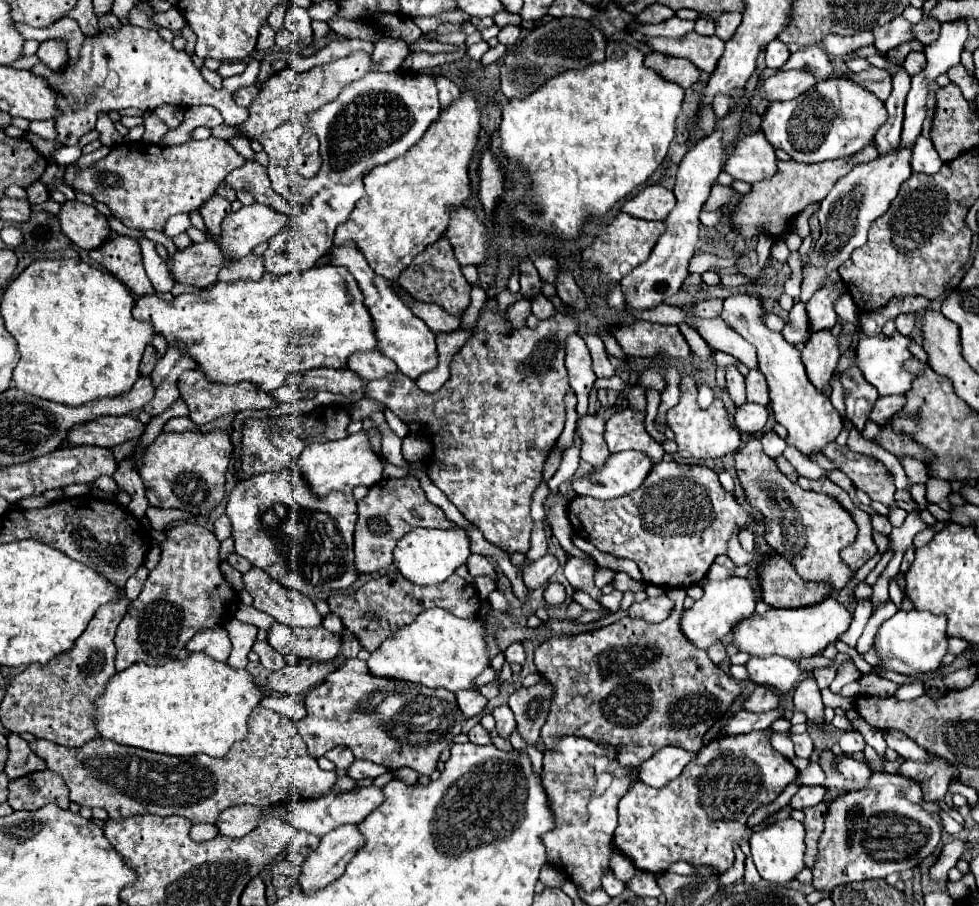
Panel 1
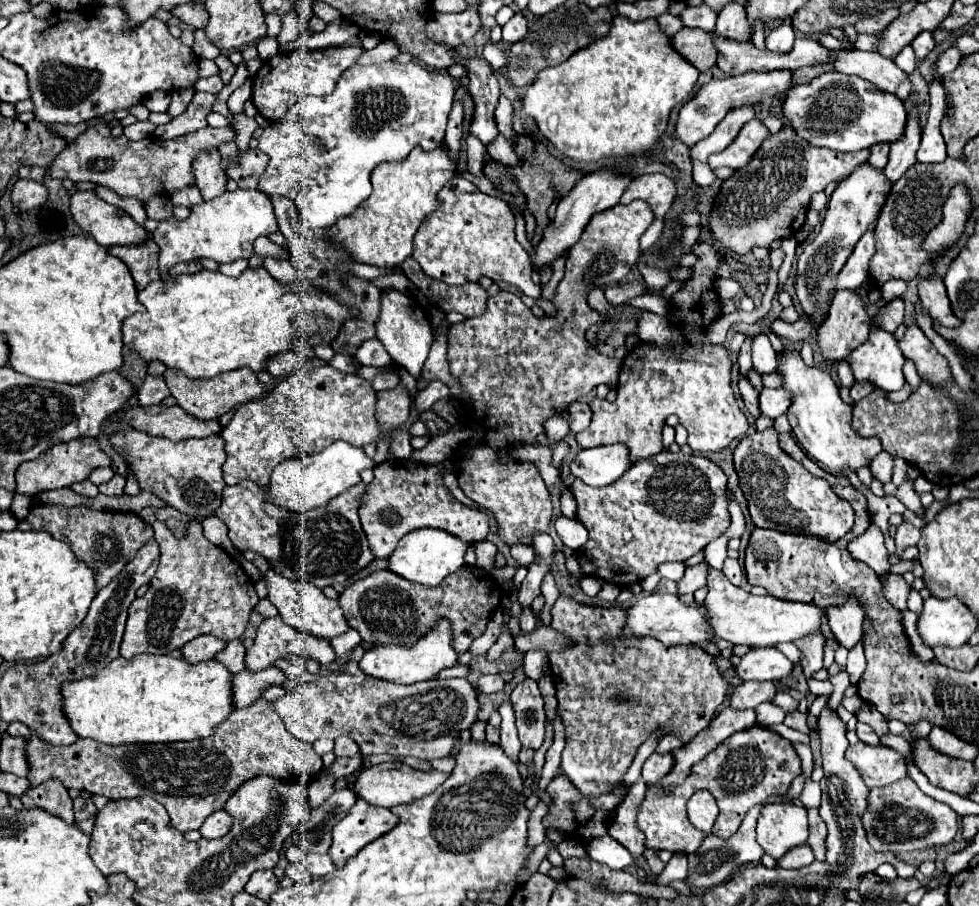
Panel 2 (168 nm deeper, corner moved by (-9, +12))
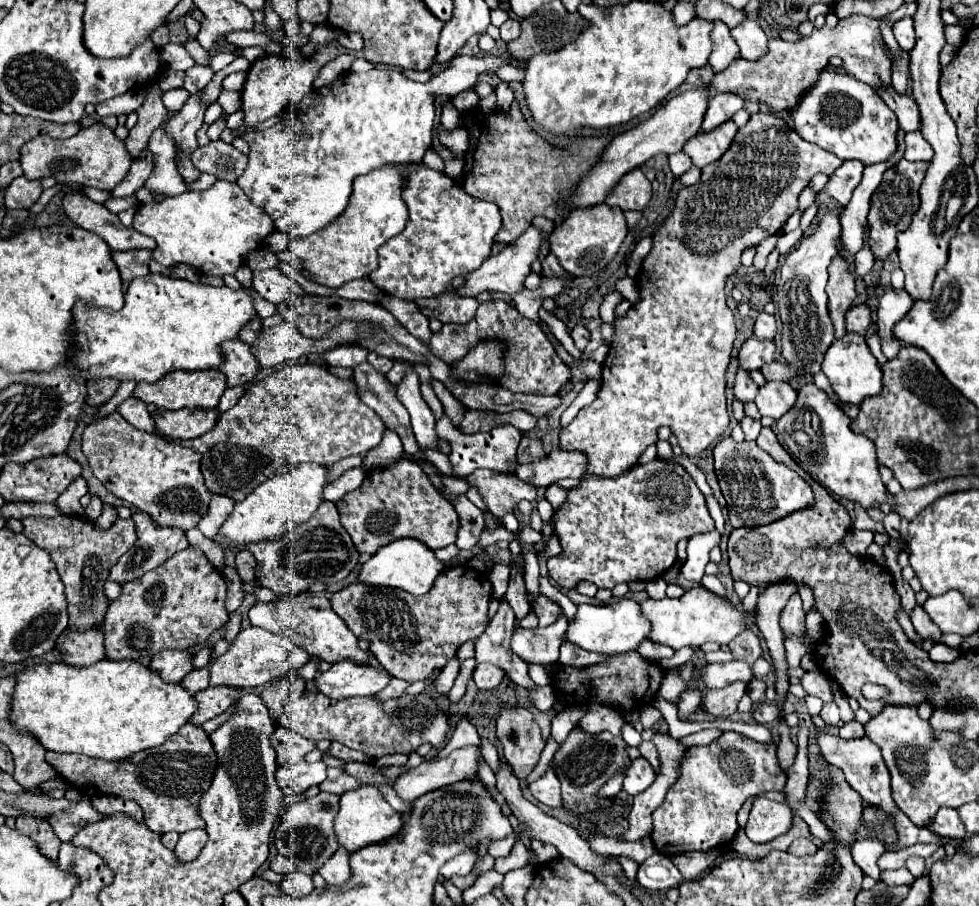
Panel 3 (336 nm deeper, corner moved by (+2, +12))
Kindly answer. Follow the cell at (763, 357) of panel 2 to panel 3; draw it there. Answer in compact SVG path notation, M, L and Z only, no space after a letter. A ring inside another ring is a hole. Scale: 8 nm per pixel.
M738 370L736 372L736 384L734 384L734 398L740 404L754 402L756 390L758 390L758 386L748 378L748 372L746 370Z

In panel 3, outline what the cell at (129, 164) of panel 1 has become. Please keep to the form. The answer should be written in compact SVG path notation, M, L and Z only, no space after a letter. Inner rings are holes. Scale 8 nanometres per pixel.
M96 122L90 128L82 128L76 136L68 140L50 138L46 134L28 140L20 150L20 164L28 180L52 176L60 184L82 184L110 192L128 174L132 158L128 156L124 142L120 142L114 132L102 122Z

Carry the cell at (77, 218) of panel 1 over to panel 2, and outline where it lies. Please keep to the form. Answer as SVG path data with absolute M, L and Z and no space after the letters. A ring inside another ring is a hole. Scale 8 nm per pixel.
M93 190L75 192L71 196L71 214L79 228L93 236L101 246L141 244L149 238L149 232L141 228L129 214L97 198Z

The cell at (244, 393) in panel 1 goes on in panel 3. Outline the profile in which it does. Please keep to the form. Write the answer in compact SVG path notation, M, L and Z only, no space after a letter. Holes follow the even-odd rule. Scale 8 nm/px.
M174 370L172 374L166 374L164 378L156 380L154 384L148 384L148 382L136 384L132 396L142 400L144 404L154 404L156 408L162 408L162 410L216 408L224 390L226 390L226 378L218 370L196 370L196 372Z

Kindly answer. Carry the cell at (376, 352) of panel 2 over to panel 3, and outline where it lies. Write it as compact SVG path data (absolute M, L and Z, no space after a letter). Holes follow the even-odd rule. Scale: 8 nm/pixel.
M338 346L332 348L328 352L324 352L324 360L328 366L346 366L346 368L354 368L362 362L366 362L368 350L362 346Z

